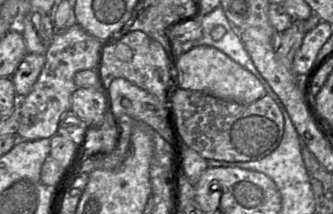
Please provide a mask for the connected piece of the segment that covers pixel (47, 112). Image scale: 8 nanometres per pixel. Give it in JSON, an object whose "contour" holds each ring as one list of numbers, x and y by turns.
{"contour":[[76,24,63,34,54,35,46,52,46,62,31,91,18,101,20,124,16,136,19,140,51,138,58,134,60,119,71,111,71,96,78,88,74,76,81,70,97,72,102,39,97,39]]}

